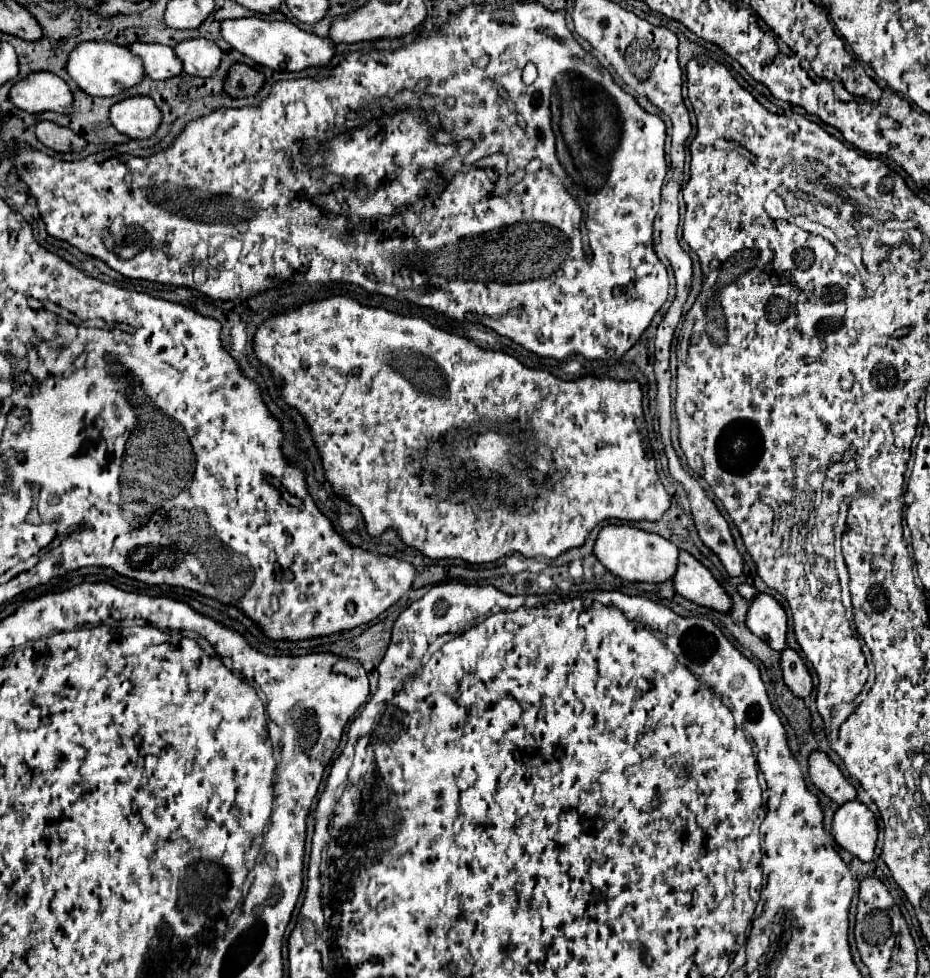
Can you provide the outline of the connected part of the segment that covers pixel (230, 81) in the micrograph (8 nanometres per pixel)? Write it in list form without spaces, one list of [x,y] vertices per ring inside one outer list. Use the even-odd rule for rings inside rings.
[[[235,63],[225,81],[225,93],[231,97],[255,97],[257,91],[263,87],[263,83],[265,83],[263,73],[243,63]]]

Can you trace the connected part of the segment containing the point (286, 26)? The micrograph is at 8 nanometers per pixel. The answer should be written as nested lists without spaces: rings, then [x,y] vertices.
[[[257,17],[229,19],[221,23],[221,35],[233,49],[275,71],[297,73],[307,67],[327,67],[335,57],[335,43],[329,37],[307,33],[291,21],[265,21]]]

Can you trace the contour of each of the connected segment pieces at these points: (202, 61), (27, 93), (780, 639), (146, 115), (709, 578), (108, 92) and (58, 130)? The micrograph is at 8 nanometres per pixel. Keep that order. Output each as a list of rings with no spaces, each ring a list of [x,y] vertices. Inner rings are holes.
[[[207,39],[183,41],[175,45],[175,53],[183,61],[185,73],[193,77],[213,77],[223,57],[223,51]]]
[[[41,71],[29,75],[29,79],[19,81],[9,99],[23,111],[41,113],[55,111],[67,115],[73,107],[73,91],[71,87],[57,75]]]
[[[761,593],[751,601],[747,627],[775,651],[783,651],[787,647],[787,615],[783,605],[771,595]]]
[[[129,97],[111,107],[115,129],[131,139],[149,139],[157,133],[163,113],[151,97]]]
[[[681,551],[679,555],[679,567],[673,577],[673,583],[679,595],[697,605],[715,609],[719,613],[727,613],[733,607],[733,599],[717,583],[711,571],[687,551]]]
[[[95,41],[81,43],[79,47],[75,47],[75,51],[71,51],[67,71],[73,77],[73,81],[87,95],[93,95],[93,97],[119,95],[125,89],[135,87],[145,79],[143,61],[137,55],[133,55],[127,47],[119,47],[115,43],[95,43]]]
[[[43,121],[39,125],[35,125],[35,133],[37,139],[49,147],[55,149],[57,153],[69,153],[69,151],[83,151],[87,147],[87,141],[79,135],[75,135],[71,129],[67,127],[59,127],[55,123]]]

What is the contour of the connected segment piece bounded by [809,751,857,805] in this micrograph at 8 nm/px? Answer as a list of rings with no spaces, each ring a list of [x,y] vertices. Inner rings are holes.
[[[813,751],[809,757],[809,775],[815,787],[819,787],[829,799],[843,805],[847,801],[857,799],[857,789],[845,779],[839,767],[823,753]]]

